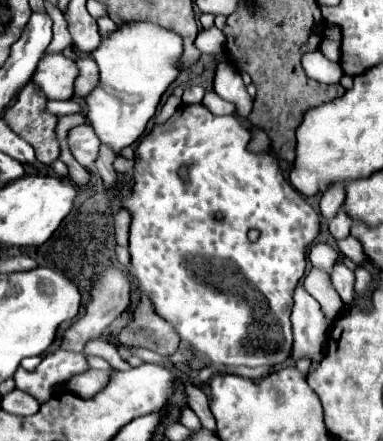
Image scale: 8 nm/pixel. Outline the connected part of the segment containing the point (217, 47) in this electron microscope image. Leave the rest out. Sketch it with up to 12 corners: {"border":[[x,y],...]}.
{"border":[[220,28],[202,30],[194,46],[202,54],[222,54],[226,36]]}

